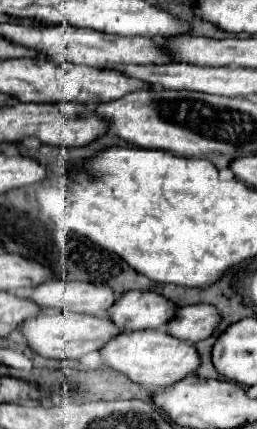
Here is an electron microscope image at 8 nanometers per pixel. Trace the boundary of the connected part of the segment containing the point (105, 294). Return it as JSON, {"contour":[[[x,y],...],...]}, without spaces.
{"contour":[[[68,279],[38,285],[28,297],[46,309],[56,307],[60,311],[74,311],[86,315],[104,315],[116,301],[116,293],[108,285]]]}

